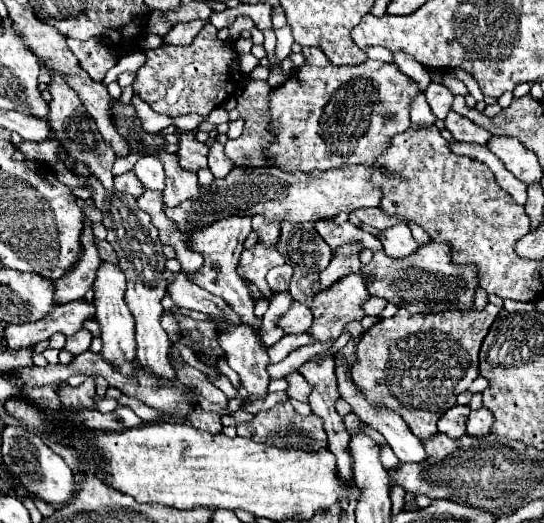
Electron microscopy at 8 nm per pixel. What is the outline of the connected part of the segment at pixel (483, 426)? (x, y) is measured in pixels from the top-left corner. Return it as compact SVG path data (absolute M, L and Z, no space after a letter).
M477 409L477 411L471 411L469 415L469 421L467 421L467 433L473 435L473 437L481 437L485 433L489 433L493 425L493 413L489 413L487 409Z

